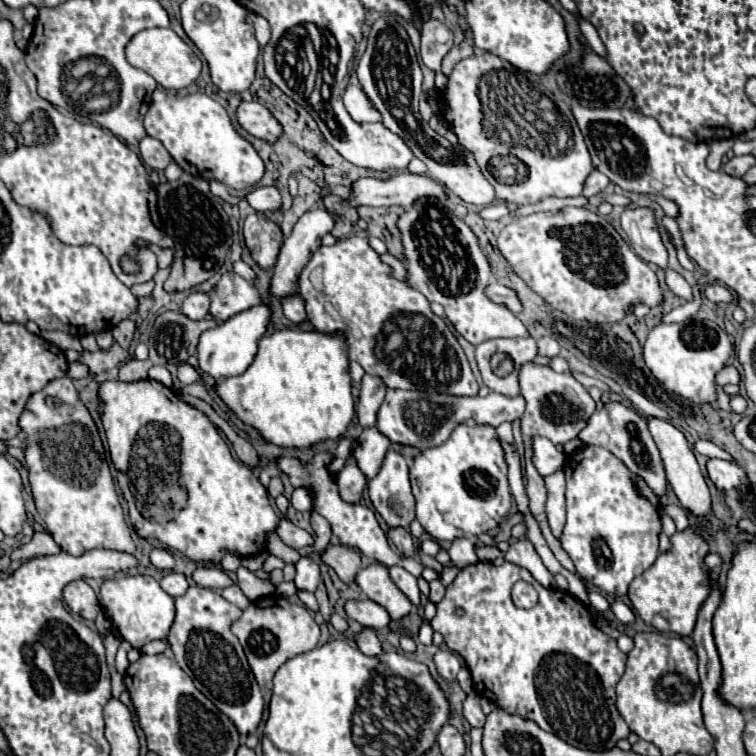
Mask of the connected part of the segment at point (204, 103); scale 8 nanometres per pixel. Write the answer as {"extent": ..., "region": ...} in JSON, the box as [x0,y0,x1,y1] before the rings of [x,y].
{"extent":[145,91,263,191],"region":[[[155,91],[151,107],[145,115],[145,129],[151,137],[159,139],[175,163],[201,179],[217,179],[223,185],[243,191],[257,185],[263,175],[263,161],[231,125],[227,111],[207,95],[187,95],[183,99],[173,97],[167,91]]]}

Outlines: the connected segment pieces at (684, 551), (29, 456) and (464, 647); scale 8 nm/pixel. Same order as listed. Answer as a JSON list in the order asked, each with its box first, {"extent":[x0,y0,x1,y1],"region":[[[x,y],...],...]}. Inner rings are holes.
[{"extent":[629,527,709,637],"region":[[[687,527],[683,533],[675,533],[671,537],[671,551],[659,553],[657,561],[629,585],[629,599],[637,615],[657,631],[673,631],[681,637],[691,635],[697,619],[697,611],[709,595],[707,569],[703,565],[703,555],[709,551],[709,545],[701,535],[697,535],[697,527]]]},{"extent":[19,379,133,555],"region":[[[53,379],[43,391],[33,393],[19,425],[27,433],[25,461],[29,465],[35,507],[55,543],[71,555],[81,555],[91,549],[133,553],[131,529],[119,505],[103,443],[71,379]]]},{"extent":[431,561,629,751],"region":[[[479,561],[461,569],[455,581],[447,587],[443,601],[437,605],[437,615],[433,617],[431,627],[443,635],[445,645],[451,651],[465,659],[477,695],[511,715],[535,721],[543,731],[551,731],[573,747],[605,751],[613,749],[619,739],[629,735],[629,725],[615,709],[615,683],[625,671],[627,655],[619,651],[615,639],[601,633],[589,617],[585,605],[569,591],[543,587],[525,568],[509,562],[495,566]],[[519,579],[533,583],[539,593],[539,601],[531,609],[519,609],[513,605],[511,587]],[[455,607],[463,607],[465,615],[455,617]]]}]

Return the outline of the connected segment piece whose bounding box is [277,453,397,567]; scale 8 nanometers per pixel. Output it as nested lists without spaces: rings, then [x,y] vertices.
[[[319,453],[319,455],[315,455],[313,461],[309,461],[307,465],[301,465],[297,459],[279,459],[277,465],[279,465],[281,471],[285,471],[285,473],[289,475],[293,487],[301,487],[301,485],[303,485],[303,487],[313,489],[313,493],[315,493],[315,503],[319,503],[319,509],[315,509],[315,511],[329,521],[329,525],[331,525],[331,529],[333,529],[333,535],[337,535],[343,545],[359,549],[361,553],[365,553],[367,557],[383,563],[386,567],[397,565],[397,551],[391,549],[391,545],[387,543],[387,535],[385,531],[379,527],[373,511],[369,511],[369,509],[363,507],[363,505],[347,505],[347,503],[341,501],[339,491],[337,491],[337,483],[335,483],[333,477],[327,475],[327,471],[325,471],[325,465],[327,465],[329,461],[331,461],[331,455],[329,455],[329,453]]]

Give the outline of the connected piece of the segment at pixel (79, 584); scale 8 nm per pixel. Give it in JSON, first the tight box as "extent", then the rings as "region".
{"extent":[63,581,101,621],"region":[[[71,581],[65,589],[63,589],[63,599],[69,605],[69,609],[77,615],[81,615],[83,619],[95,621],[95,617],[101,613],[101,605],[99,599],[95,595],[95,591],[83,581]]]}

